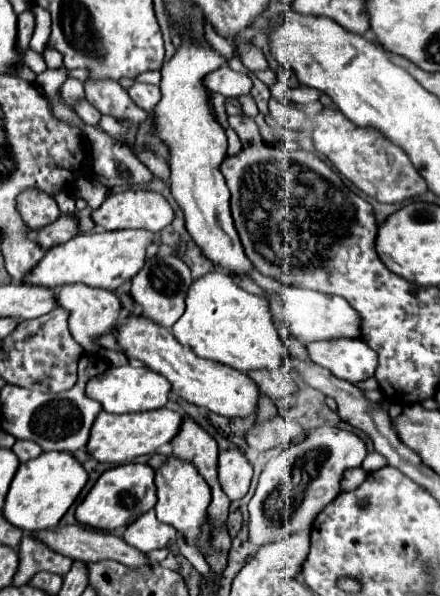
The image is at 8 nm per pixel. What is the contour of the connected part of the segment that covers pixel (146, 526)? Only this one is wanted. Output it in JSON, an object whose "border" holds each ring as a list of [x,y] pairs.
{"border":[[[149,511],[127,527],[123,539],[125,539],[125,543],[135,547],[137,551],[147,553],[153,549],[171,547],[177,539],[177,531],[171,525],[157,521],[155,513]]]}

